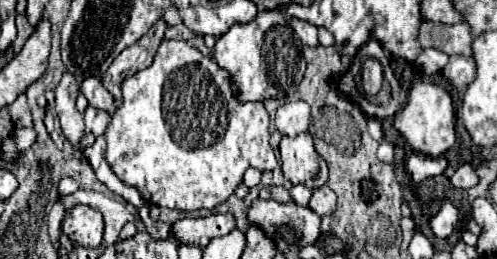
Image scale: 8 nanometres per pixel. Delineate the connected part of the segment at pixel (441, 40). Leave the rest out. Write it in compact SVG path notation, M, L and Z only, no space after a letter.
M422 22L418 40L422 48L436 48L446 54L462 54L472 56L472 36L470 26L466 22L448 26L448 24L436 24L436 22Z

